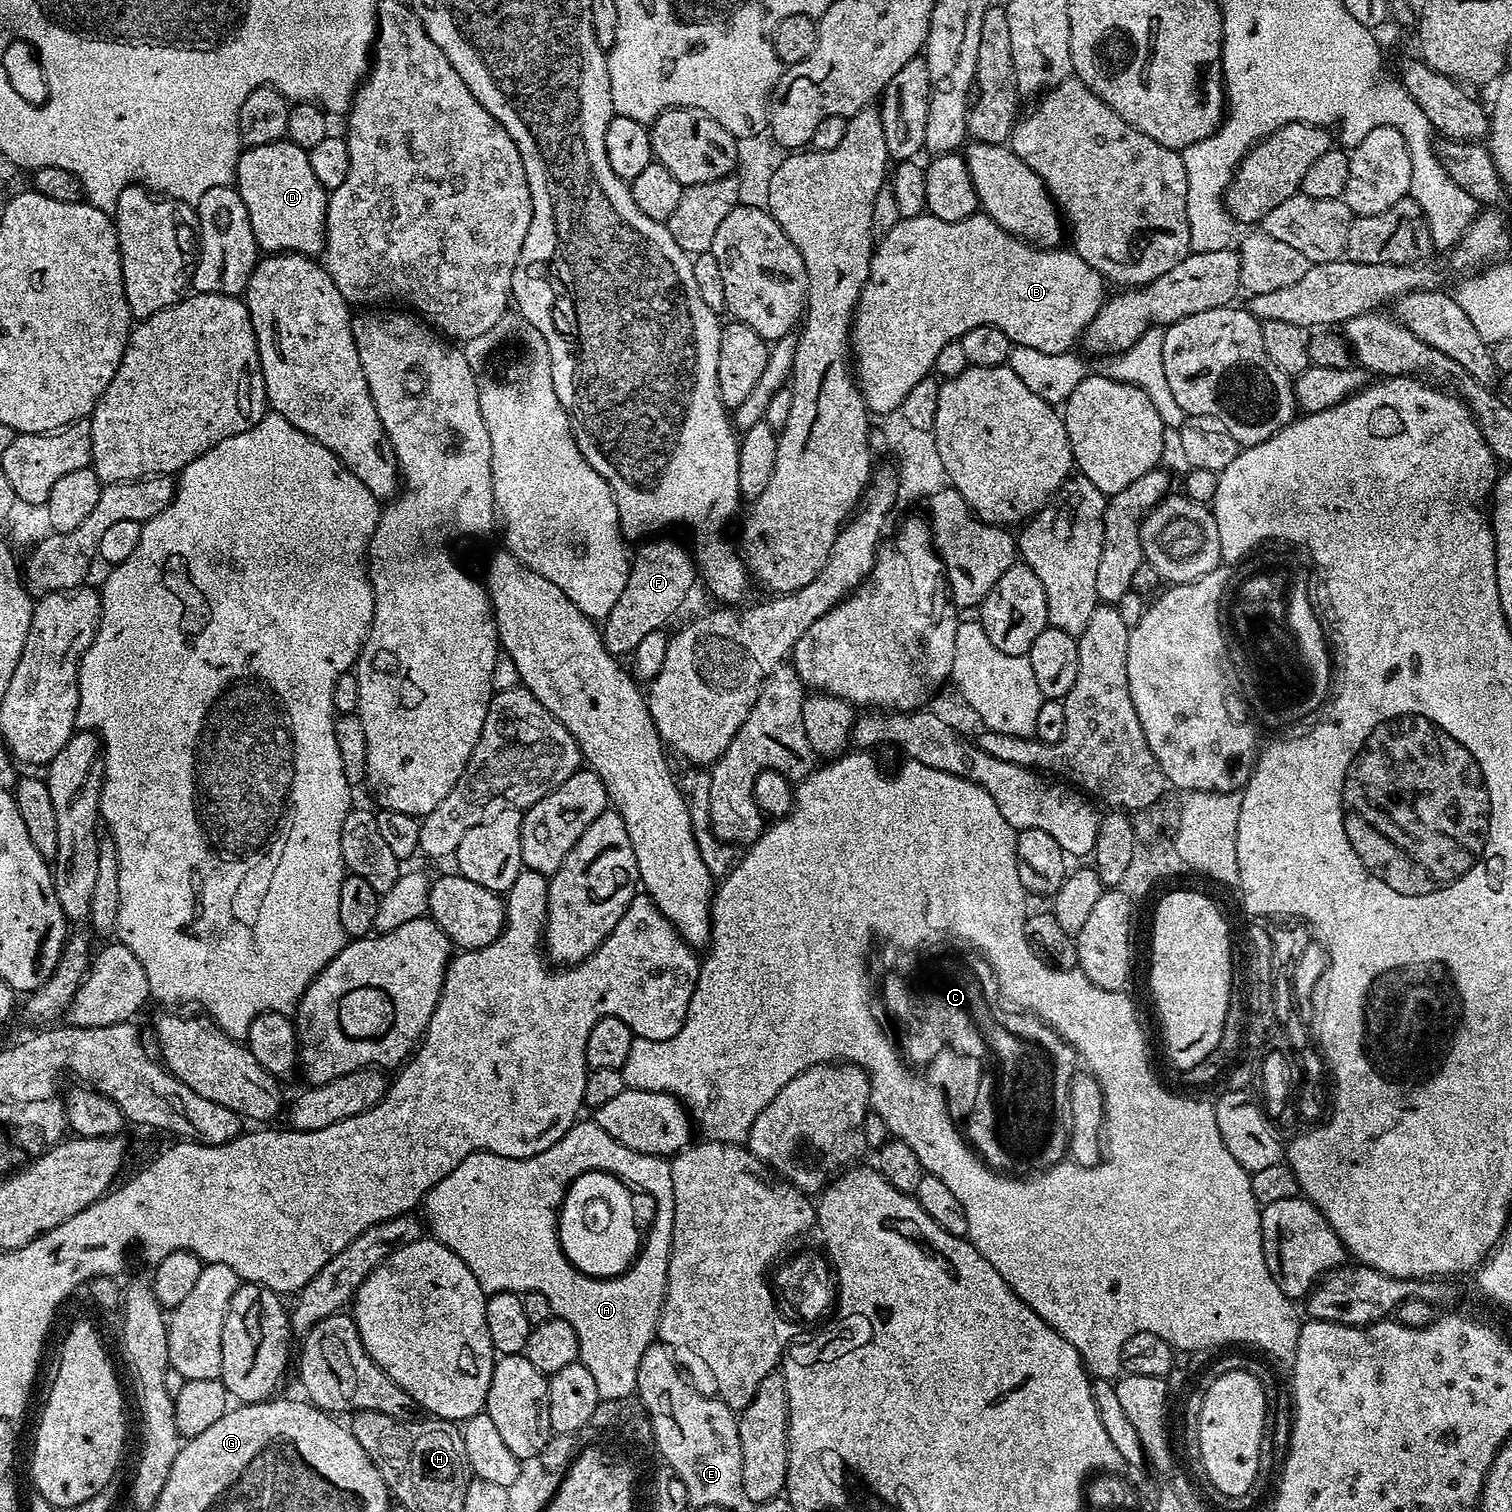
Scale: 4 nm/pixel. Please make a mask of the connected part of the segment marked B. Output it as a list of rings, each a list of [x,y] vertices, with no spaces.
[[[927,214],[905,220],[900,219],[894,226],[894,230],[890,230],[890,234],[879,237],[875,245],[868,271],[868,281],[864,283],[850,329],[850,352],[854,357],[854,375],[860,386],[860,393],[864,395],[869,413],[885,414],[903,409],[906,394],[910,394],[910,390],[914,390],[918,382],[929,379],[933,375],[936,359],[942,351],[942,346],[946,346],[952,340],[959,340],[966,334],[966,330],[974,330],[974,326],[994,326],[1002,330],[1002,334],[1006,334],[1006,338],[1010,338],[1013,345],[1030,346],[1030,350],[1038,350],[1042,354],[1072,352],[1075,344],[1077,347],[1078,341],[1090,326],[1090,322],[1094,322],[1098,310],[1105,302],[1106,281],[1098,274],[1098,270],[1086,266],[1086,262],[1082,262],[1082,258],[1075,250],[1060,251],[1056,248],[1037,248],[1034,244],[1026,244],[1017,236],[1012,236],[1006,230],[1002,230],[1002,226],[998,226],[983,214],[974,215],[953,224],[942,222],[942,218],[934,218]]]

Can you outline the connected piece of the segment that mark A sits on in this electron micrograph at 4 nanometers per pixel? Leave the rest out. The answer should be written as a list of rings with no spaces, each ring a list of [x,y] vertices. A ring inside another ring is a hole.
[[[581,1119],[572,1125],[564,1137],[558,1142],[554,1142],[554,1146],[550,1146],[550,1150],[542,1150],[542,1154],[534,1154],[530,1158],[502,1158],[498,1154],[490,1154],[489,1152],[475,1152],[466,1157],[462,1162],[458,1162],[458,1166],[454,1166],[454,1170],[450,1170],[450,1174],[446,1174],[446,1178],[442,1178],[442,1182],[438,1182],[434,1188],[428,1191],[427,1196],[422,1201],[423,1215],[426,1217],[426,1228],[429,1233],[437,1240],[439,1244],[444,1244],[450,1250],[454,1250],[454,1254],[458,1254],[458,1258],[462,1258],[462,1262],[466,1262],[466,1266],[470,1266],[470,1274],[474,1274],[474,1278],[478,1278],[478,1286],[482,1286],[482,1290],[486,1294],[494,1292],[514,1292],[523,1294],[525,1292],[537,1292],[538,1294],[546,1294],[546,1302],[550,1302],[553,1317],[570,1322],[570,1326],[574,1328],[574,1334],[578,1334],[578,1350],[580,1351],[579,1363],[586,1366],[586,1370],[590,1370],[590,1374],[594,1374],[594,1383],[598,1385],[598,1394],[601,1400],[624,1400],[626,1397],[633,1395],[636,1391],[636,1379],[638,1378],[638,1362],[642,1362],[642,1354],[646,1354],[646,1350],[654,1343],[658,1336],[658,1325],[660,1322],[660,1310],[664,1306],[664,1291],[668,1285],[668,1259],[670,1258],[670,1250],[672,1249],[672,1227],[674,1226],[674,1182],[672,1181],[672,1165],[663,1156],[651,1156],[650,1154],[638,1154],[634,1150],[630,1150],[626,1146],[622,1146],[622,1142],[614,1142],[614,1138],[610,1138],[610,1134],[606,1134],[606,1130],[602,1130],[602,1126],[598,1126],[595,1119]],[[588,1168],[608,1168],[608,1170],[624,1170],[624,1174],[628,1176],[640,1176],[640,1182],[644,1182],[646,1176],[646,1184],[648,1188],[654,1190],[658,1202],[660,1202],[660,1218],[652,1220],[652,1236],[648,1238],[646,1246],[640,1248],[648,1248],[646,1256],[640,1260],[640,1264],[622,1280],[616,1282],[606,1282],[598,1280],[596,1276],[588,1276],[582,1270],[576,1268],[576,1264],[566,1256],[566,1248],[562,1242],[562,1220],[552,1218],[554,1208],[560,1200],[560,1194],[564,1190],[564,1186],[580,1172],[588,1170]]]

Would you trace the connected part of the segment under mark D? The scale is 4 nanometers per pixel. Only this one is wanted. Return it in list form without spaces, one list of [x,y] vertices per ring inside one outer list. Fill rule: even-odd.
[[[287,138],[244,148],[236,163],[234,187],[246,202],[246,214],[250,214],[250,226],[261,253],[300,252],[313,258],[323,253],[329,193],[314,178],[305,149]]]

